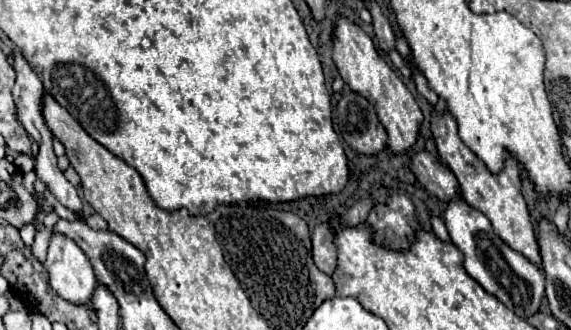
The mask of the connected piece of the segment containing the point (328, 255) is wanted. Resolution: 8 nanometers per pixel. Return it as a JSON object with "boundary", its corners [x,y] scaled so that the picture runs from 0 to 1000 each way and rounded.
{"boundary":[[[564,673],[546,703],[546,782],[550,800],[567,824],[581,830],[588,812],[588,752],[581,733],[581,691],[574,673]]]}

